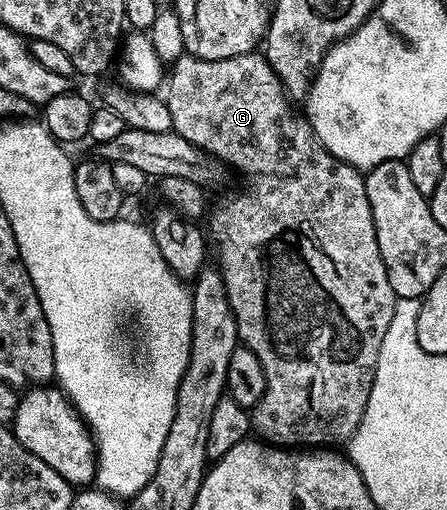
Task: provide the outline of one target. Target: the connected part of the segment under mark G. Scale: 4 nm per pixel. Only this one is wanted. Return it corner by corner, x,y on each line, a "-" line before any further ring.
256,51
248,52
242,56
236,56
230,60
204,60
198,56
183,55
178,60
173,61
167,72
167,88
169,84
169,93
164,93
163,99
166,106
171,110
171,122
173,123
173,131
180,134
183,138
187,138
187,142
191,142
195,146
199,146
199,150
203,150
207,154
214,156
216,160
222,160
224,164
229,165
234,173
242,172
245,175
246,192
241,192
238,196
233,196
230,200
225,200
217,209
208,217
210,233
217,232
217,260
221,270
221,277
227,286
227,296
231,302
231,308
235,314
235,322
237,323
237,338
244,347
251,349
259,358
259,363
263,366
263,374
267,378
267,386
263,390
263,398
259,398
257,405
251,409
251,428
254,433
262,441
268,442
274,446
337,446
340,442
348,441
353,431
359,426
359,422
363,418
363,410
367,410
367,398
371,394
371,386
373,385
373,375
377,369
377,359
379,358
379,346
383,346
383,334
387,334
387,326
391,326
391,318
395,314
395,306
398,302
398,296
391,290
391,282
387,278
387,266
381,257
379,250
379,242
375,234
375,222
373,221
373,211
371,210
371,202
367,198
367,190
365,189
365,176
362,169
352,168
347,162
343,162
339,158
335,158
323,146
323,142
317,140
315,130
310,126
308,119
300,111
297,112
292,108
291,97
286,92
284,86
279,82
279,78
275,74
275,70
271,70
271,66
265,61
264,55
258,54

